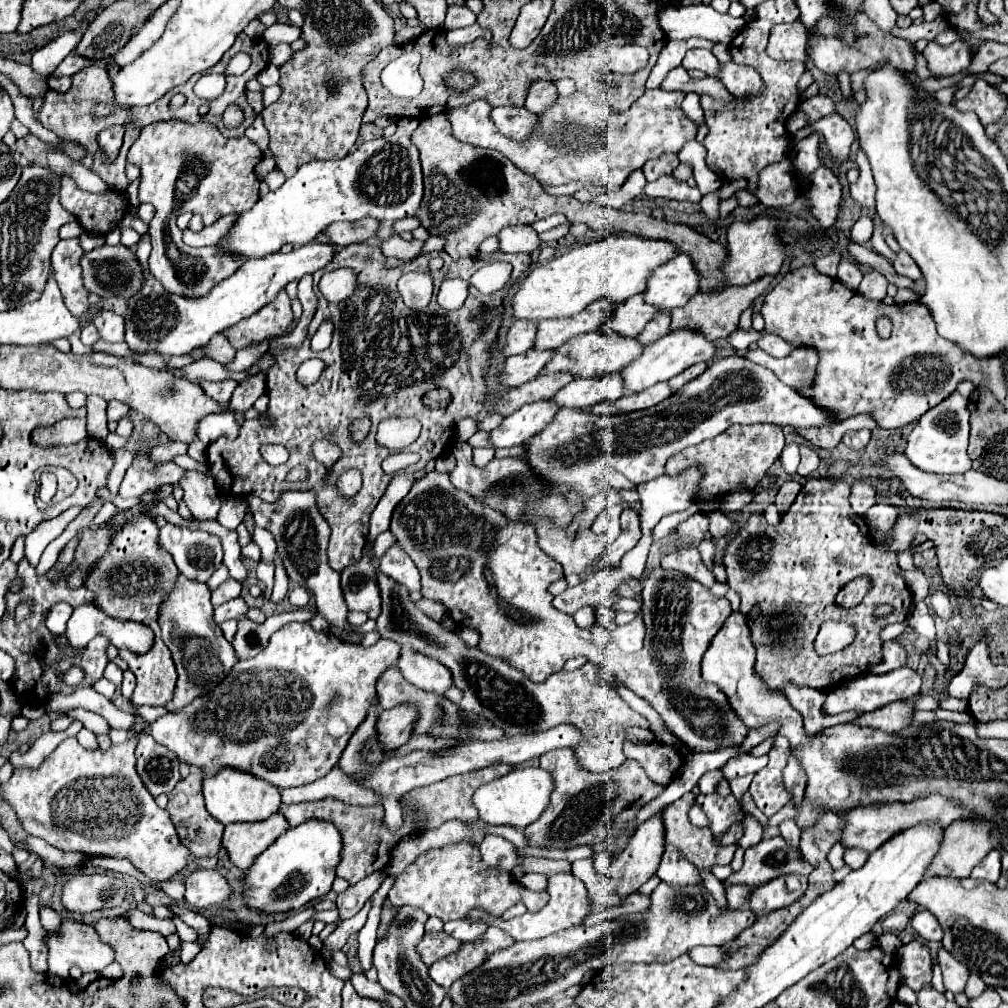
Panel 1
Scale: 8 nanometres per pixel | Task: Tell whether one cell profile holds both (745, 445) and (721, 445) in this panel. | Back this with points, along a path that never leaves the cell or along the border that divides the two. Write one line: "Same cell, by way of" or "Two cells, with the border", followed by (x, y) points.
Same cell, by way of (733, 442)

